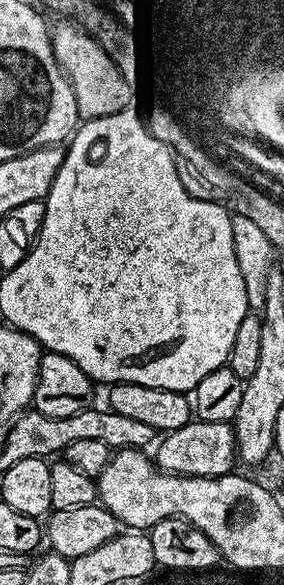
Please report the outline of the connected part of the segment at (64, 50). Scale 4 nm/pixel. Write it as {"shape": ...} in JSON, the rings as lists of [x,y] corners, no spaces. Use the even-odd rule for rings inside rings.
{"shape":[[[64,25],[51,32],[52,52],[58,65],[68,76],[74,89],[76,104],[84,119],[106,119],[110,113],[118,113],[129,106],[134,89],[122,77],[114,61],[84,31],[75,25]]]}

